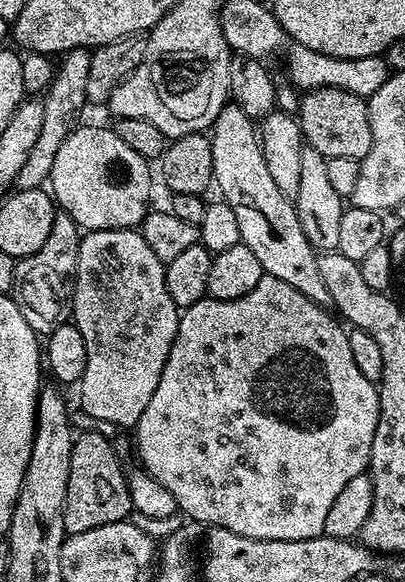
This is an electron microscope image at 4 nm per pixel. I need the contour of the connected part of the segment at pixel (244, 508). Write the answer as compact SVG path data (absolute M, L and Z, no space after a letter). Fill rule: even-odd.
M262 276L259 284L255 284L255 288L251 288L251 292L247 292L247 296L239 296L235 300L219 300L218 298L206 296L200 298L195 304L184 307L180 311L177 319L175 340L171 344L171 352L167 356L167 364L163 364L163 376L159 376L159 388L155 388L155 392L151 396L151 401L147 403L147 408L143 408L143 416L139 416L135 427L135 433L137 433L137 454L141 457L142 462L140 462L140 465L146 473L150 474L159 484L163 484L163 487L167 488L168 492L171 492L177 501L178 511L182 515L185 513L184 517L186 519L194 522L204 522L206 526L222 526L239 536L247 536L255 540L311 540L312 538L319 538L325 533L327 512L331 508L331 504L335 504L335 496L339 496L339 492L343 492L343 488L355 476L366 473L369 469L371 444L375 440L375 424L379 424L378 389L378 383L367 380L367 376L363 376L363 372L359 372L359 367L355 364L355 360L351 356L351 344L349 343L349 335L346 327L326 307L313 302L307 296L303 295L302 292L296 291L289 284L285 284L283 280Z

